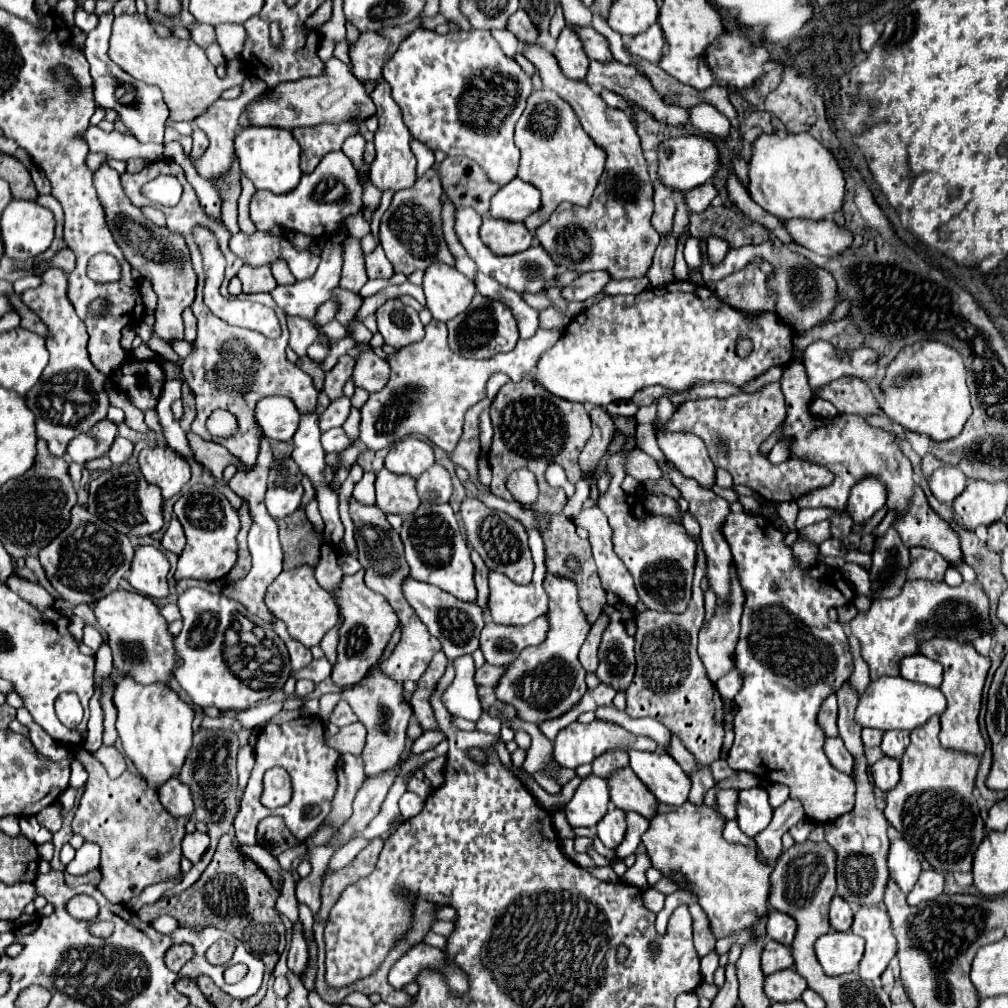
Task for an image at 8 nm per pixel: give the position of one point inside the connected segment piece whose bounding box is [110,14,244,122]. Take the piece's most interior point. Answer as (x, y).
(180, 69)

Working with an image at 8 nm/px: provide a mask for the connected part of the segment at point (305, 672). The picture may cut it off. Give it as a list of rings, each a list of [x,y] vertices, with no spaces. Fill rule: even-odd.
[[[322,658],[322,660],[314,660],[308,668],[302,668],[302,670],[298,670],[298,672],[292,672],[292,676],[296,678],[296,680],[300,680],[300,678],[308,678],[308,680],[312,680],[312,682],[322,682],[322,680],[326,680],[328,676],[330,676],[330,672],[332,672],[332,664],[326,660],[326,658]]]

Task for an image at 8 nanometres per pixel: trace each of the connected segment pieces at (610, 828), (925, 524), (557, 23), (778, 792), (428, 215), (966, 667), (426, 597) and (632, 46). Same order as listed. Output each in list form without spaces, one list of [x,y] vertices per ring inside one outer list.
[[[612,808],[596,826],[596,834],[606,848],[616,848],[626,832],[626,812]]]
[[[794,360],[784,366],[780,384],[782,384],[782,392],[786,396],[786,410],[788,410],[780,440],[788,442],[790,456],[798,456],[802,460],[820,464],[834,474],[834,482],[828,488],[816,490],[814,494],[806,494],[800,500],[796,500],[796,504],[800,508],[832,508],[832,510],[836,510],[836,516],[830,518],[830,532],[832,532],[832,538],[844,538],[850,532],[850,516],[844,512],[846,500],[850,496],[850,488],[866,476],[876,476],[886,486],[886,492],[888,492],[886,506],[888,506],[888,510],[896,512],[892,528],[900,534],[904,546],[932,548],[938,554],[942,554],[948,562],[962,562],[958,534],[928,506],[928,500],[926,500],[922,488],[912,478],[912,464],[900,452],[892,434],[888,434],[880,428],[868,426],[866,420],[856,414],[840,414],[840,416],[834,416],[832,420],[812,416],[808,410],[808,406],[812,402],[812,390],[808,386],[808,376],[806,376],[804,366]]]
[[[558,4],[558,8],[556,8],[556,14],[552,16],[552,22],[550,22],[550,34],[552,34],[552,38],[558,38],[558,34],[560,34],[560,30],[566,26],[566,22],[564,22],[564,14],[562,14],[562,8],[560,8],[560,4]]]
[[[772,784],[768,786],[768,798],[770,798],[772,810],[776,810],[788,800],[788,788],[784,788],[784,784]]]
[[[430,168],[422,178],[414,182],[412,188],[398,190],[390,202],[390,208],[380,220],[380,244],[386,252],[386,258],[392,262],[394,272],[410,276],[414,270],[426,270],[436,260],[454,266],[454,256],[448,250],[448,244],[442,234],[442,188],[440,176]]]
[[[936,636],[936,638],[924,640],[924,642],[920,642],[918,648],[920,648],[920,654],[924,654],[944,666],[944,680],[940,684],[940,690],[946,696],[948,706],[940,718],[940,722],[942,722],[940,742],[944,742],[946,748],[982,756],[986,750],[986,742],[980,734],[978,714],[980,714],[980,702],[982,702],[982,688],[986,682],[986,674],[990,670],[990,658],[980,656],[974,650],[972,642],[958,642],[956,638],[950,638],[950,636]]]
[[[406,578],[402,588],[408,604],[414,608],[418,618],[428,626],[428,632],[442,642],[442,650],[448,656],[448,660],[472,654],[478,648],[478,638],[484,628],[484,616],[478,604],[466,604],[462,600],[456,600],[454,596],[448,596],[448,592],[424,582],[416,582],[414,578]]]
[[[652,24],[646,32],[634,36],[628,40],[626,48],[634,54],[640,56],[642,60],[648,60],[652,64],[658,64],[664,48],[664,34],[660,32],[658,24]]]

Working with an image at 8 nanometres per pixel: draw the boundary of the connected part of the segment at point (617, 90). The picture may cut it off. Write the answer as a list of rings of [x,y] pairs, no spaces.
[[[590,60],[590,72],[588,72],[588,76],[586,76],[586,82],[588,82],[592,88],[596,88],[596,90],[606,88],[606,90],[610,90],[610,92],[614,92],[614,94],[618,94],[618,96],[630,100],[632,104],[636,104],[636,106],[640,106],[642,110],[646,110],[654,120],[666,122],[666,124],[670,124],[670,126],[686,126],[686,124],[690,124],[690,120],[688,120],[688,118],[690,118],[690,110],[688,110],[688,108],[682,108],[682,106],[666,104],[664,98],[652,88],[650,80],[644,78],[644,76],[640,76],[632,66],[620,64],[620,62],[616,62],[616,60],[612,60],[610,64],[608,64],[608,62]]]

